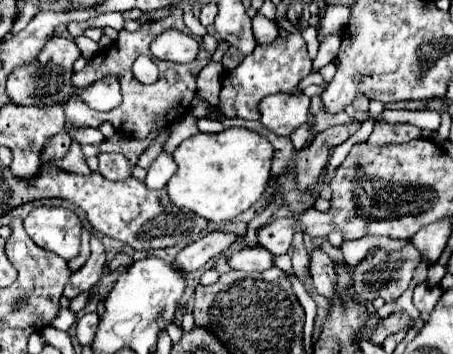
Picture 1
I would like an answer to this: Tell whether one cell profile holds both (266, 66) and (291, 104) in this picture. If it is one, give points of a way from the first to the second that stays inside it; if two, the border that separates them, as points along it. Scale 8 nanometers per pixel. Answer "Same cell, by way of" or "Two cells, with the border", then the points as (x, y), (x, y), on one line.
Two cells, with the border (260, 120), (260, 111), (258, 106), (265, 97), (268, 97), (269, 95), (274, 95), (275, 93), (293, 93)

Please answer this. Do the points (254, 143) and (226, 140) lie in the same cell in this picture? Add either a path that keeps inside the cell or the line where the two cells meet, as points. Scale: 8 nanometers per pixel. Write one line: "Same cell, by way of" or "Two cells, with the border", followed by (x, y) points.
Same cell, by way of (240, 138)

